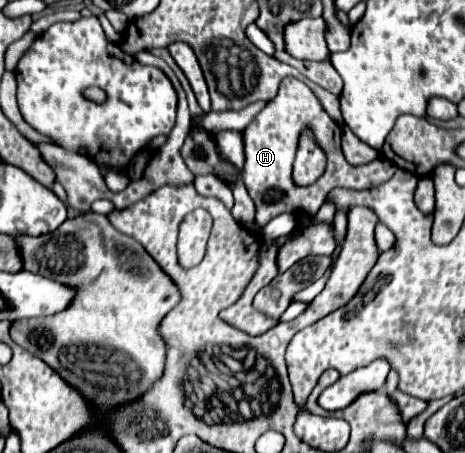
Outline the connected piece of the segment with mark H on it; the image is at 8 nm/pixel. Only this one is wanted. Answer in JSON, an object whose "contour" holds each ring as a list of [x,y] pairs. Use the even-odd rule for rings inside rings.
{"contour":[[[296,77],[282,79],[278,95],[266,103],[266,107],[254,117],[254,121],[242,131],[244,141],[244,167],[242,167],[242,181],[256,205],[256,223],[264,227],[270,219],[286,211],[308,211],[316,215],[320,205],[326,201],[326,195],[334,187],[350,187],[350,189],[368,189],[388,181],[396,165],[386,157],[378,157],[374,161],[352,166],[342,155],[340,147],[342,131],[340,127],[328,117],[322,109],[314,93]],[[304,129],[314,133],[314,139],[320,143],[322,151],[326,153],[326,171],[324,175],[312,183],[310,187],[298,187],[292,181],[292,163],[296,155],[296,147]]]}

